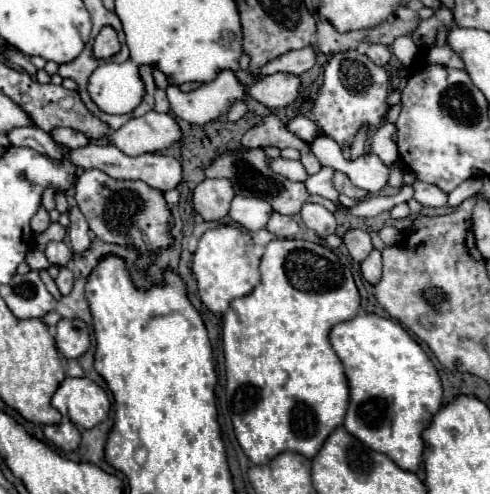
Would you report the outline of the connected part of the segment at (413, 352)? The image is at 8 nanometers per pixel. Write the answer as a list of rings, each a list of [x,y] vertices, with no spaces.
[[[358,314],[346,322],[336,324],[330,330],[330,344],[344,366],[350,386],[350,404],[344,418],[344,428],[368,448],[386,454],[400,468],[414,472],[422,460],[424,450],[422,430],[428,426],[442,404],[442,384],[432,360],[396,320],[382,318],[378,314]]]

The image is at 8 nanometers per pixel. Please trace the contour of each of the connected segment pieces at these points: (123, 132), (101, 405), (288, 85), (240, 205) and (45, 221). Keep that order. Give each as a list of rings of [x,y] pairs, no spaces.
[[[152,110],[142,118],[132,118],[122,128],[114,130],[110,144],[118,146],[128,156],[140,156],[144,152],[168,150],[180,138],[182,132],[176,120],[170,114]]]
[[[66,376],[52,396],[52,406],[80,428],[92,428],[106,420],[110,400],[108,394],[90,378]]]
[[[270,74],[248,86],[248,96],[268,108],[292,104],[300,94],[300,78],[294,74]]]
[[[234,198],[230,206],[232,220],[244,226],[246,230],[266,228],[272,214],[274,214],[272,206],[262,198]]]
[[[40,206],[40,208],[38,208],[38,212],[36,212],[36,214],[34,214],[34,218],[32,218],[32,230],[34,230],[34,234],[44,232],[44,230],[48,228],[48,224],[50,224],[48,212],[46,212],[46,208],[44,208],[44,206]]]

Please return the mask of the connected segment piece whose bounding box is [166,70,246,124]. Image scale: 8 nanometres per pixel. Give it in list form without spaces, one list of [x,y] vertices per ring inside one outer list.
[[[224,70],[212,82],[202,84],[192,92],[182,92],[178,86],[170,84],[166,94],[170,100],[170,110],[178,118],[190,124],[206,124],[226,114],[234,100],[244,100],[246,86],[238,82],[232,70]]]

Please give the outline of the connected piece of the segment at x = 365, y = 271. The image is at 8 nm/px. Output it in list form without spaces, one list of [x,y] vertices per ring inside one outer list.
[[[372,250],[368,254],[368,258],[360,264],[360,270],[362,270],[362,276],[370,282],[370,284],[376,284],[380,280],[380,274],[382,274],[382,256],[380,256],[380,250]]]

